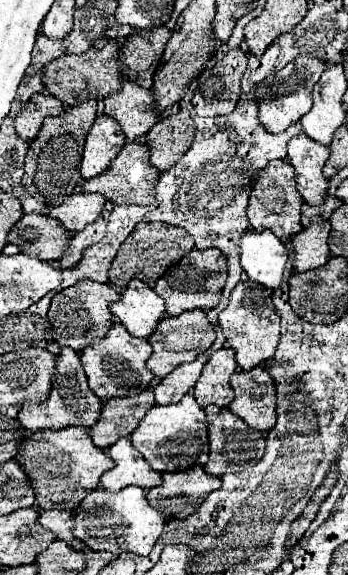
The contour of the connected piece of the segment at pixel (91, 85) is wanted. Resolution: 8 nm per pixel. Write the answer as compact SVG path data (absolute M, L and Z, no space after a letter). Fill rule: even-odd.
M109 40L101 50L89 48L83 54L61 54L57 60L51 60L41 70L41 82L45 84L45 90L53 94L63 104L73 104L75 100L95 98L103 100L107 94L117 92L121 88L121 70L119 70L119 46L115 40Z

